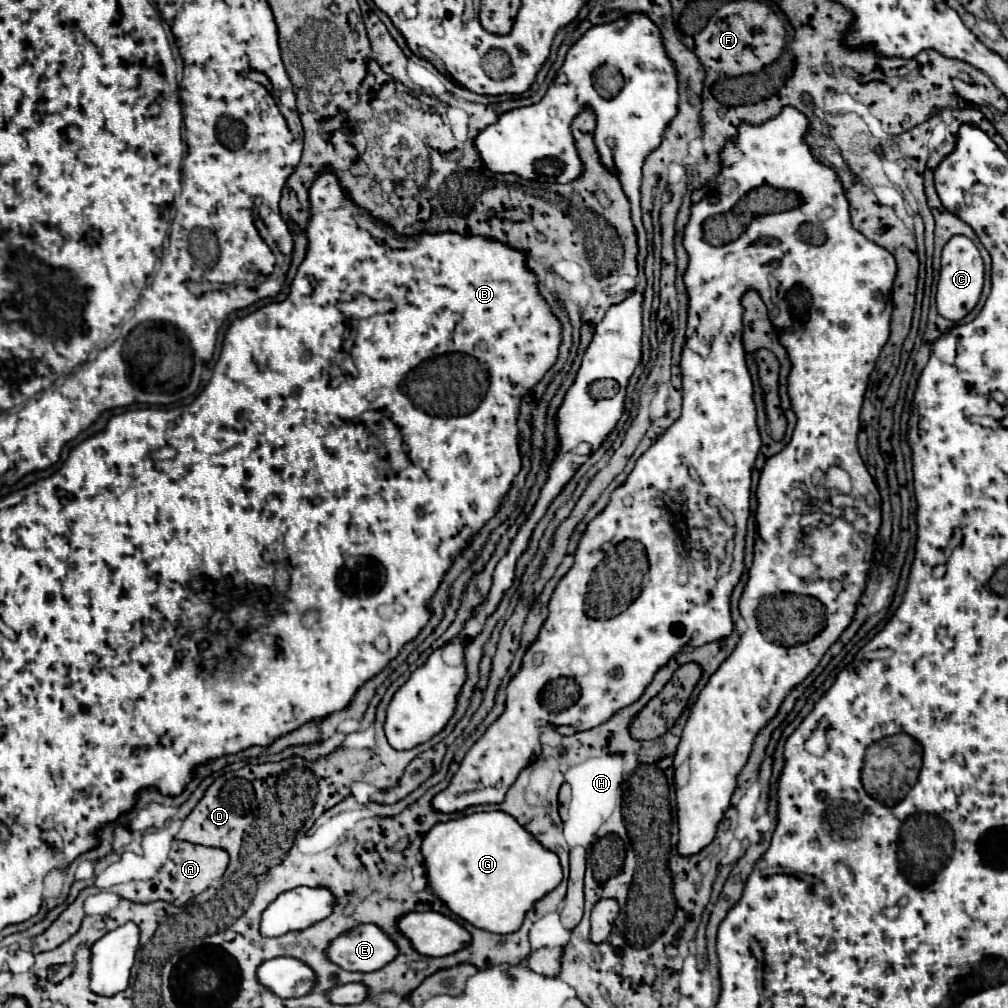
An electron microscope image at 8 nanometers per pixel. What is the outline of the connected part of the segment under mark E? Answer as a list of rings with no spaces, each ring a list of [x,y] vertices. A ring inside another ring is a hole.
[[[366,923],[336,937],[326,953],[346,971],[376,971],[398,955],[398,947],[378,925]]]

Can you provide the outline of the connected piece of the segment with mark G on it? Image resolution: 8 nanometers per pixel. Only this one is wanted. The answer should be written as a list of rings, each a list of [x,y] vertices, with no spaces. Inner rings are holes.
[[[504,811],[472,813],[446,823],[436,823],[422,841],[422,855],[430,889],[464,921],[500,935],[518,931],[534,903],[542,899],[542,895],[554,891],[564,877],[558,855],[542,847],[542,843],[538,843],[512,815],[506,815]]]

